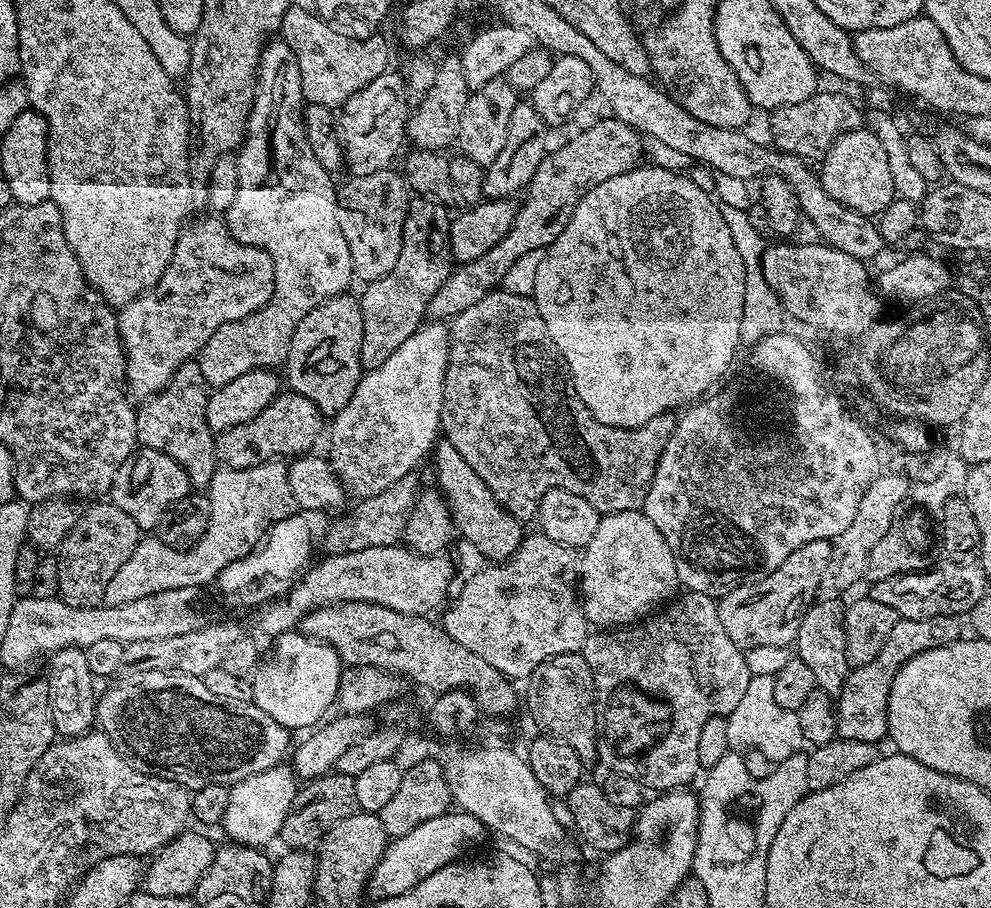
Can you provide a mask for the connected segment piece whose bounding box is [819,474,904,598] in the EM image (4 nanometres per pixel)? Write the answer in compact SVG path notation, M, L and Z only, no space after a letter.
M895 474L877 475L874 482L862 494L862 503L858 505L858 511L854 513L854 519L850 521L850 526L842 530L842 534L831 541L832 553L830 554L830 566L826 566L826 571L822 574L819 595L824 598L840 598L847 588L852 588L856 583L864 580L866 562L870 562L870 554L874 546L882 539L886 533L897 523L897 513L895 511L896 501L904 492L904 484Z

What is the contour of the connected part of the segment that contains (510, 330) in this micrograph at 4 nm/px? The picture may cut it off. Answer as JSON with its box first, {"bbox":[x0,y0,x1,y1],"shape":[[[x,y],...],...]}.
{"bbox":[440,290,677,522],"shape":[[[497,290],[486,294],[482,302],[462,310],[462,314],[453,316],[450,321],[448,365],[440,415],[442,436],[450,442],[450,446],[454,446],[454,450],[458,450],[458,454],[462,454],[462,458],[466,458],[467,464],[474,469],[474,474],[478,474],[478,478],[482,478],[482,482],[490,486],[490,494],[498,498],[500,505],[515,520],[527,522],[529,519],[531,521],[536,515],[542,494],[546,494],[551,488],[570,490],[570,494],[578,494],[586,498],[586,502],[590,502],[590,506],[594,506],[594,510],[598,510],[601,514],[643,509],[646,490],[650,490],[650,482],[654,482],[654,474],[658,470],[658,458],[662,458],[662,450],[666,450],[666,442],[670,442],[670,434],[674,434],[677,419],[676,412],[663,412],[658,414],[658,418],[650,418],[650,422],[637,428],[615,428],[598,422],[598,418],[594,418],[594,414],[590,414],[590,410],[580,401],[578,394],[570,391],[570,380],[566,375],[564,359],[560,357],[560,352],[546,330],[546,322],[542,322],[542,314],[535,300],[527,296]]]}

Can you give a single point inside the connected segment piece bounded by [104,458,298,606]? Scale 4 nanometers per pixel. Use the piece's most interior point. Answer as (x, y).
(245, 501)

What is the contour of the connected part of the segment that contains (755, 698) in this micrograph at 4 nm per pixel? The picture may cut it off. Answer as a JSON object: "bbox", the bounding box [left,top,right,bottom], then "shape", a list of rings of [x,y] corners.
{"bbox":[726,676,805,764],"shape":[[[753,676],[741,701],[726,719],[731,749],[761,750],[773,764],[785,761],[805,747],[802,726],[799,725],[796,712],[784,710],[775,701],[772,676]]]}

